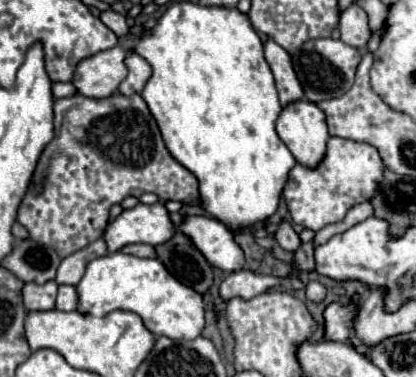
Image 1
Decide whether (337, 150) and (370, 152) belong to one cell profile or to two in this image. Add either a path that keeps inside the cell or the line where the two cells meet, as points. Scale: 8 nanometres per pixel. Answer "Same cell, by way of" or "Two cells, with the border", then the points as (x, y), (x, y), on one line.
Same cell, by way of (354, 150)

